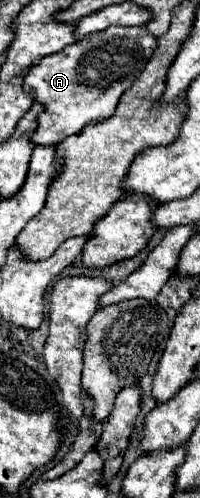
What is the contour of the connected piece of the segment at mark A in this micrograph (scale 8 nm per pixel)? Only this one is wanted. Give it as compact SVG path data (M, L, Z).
M110 26L108 30L88 34L72 46L42 58L24 78L24 90L32 92L36 102L46 106L46 112L38 116L38 130L32 142L36 146L58 144L78 134L84 126L110 118L124 90L128 90L144 70L156 44L158 40L146 26Z

